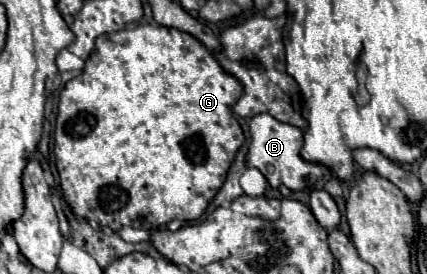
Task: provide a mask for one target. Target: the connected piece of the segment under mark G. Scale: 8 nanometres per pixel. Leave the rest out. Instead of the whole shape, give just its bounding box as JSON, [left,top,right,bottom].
[53,25,245,231]

